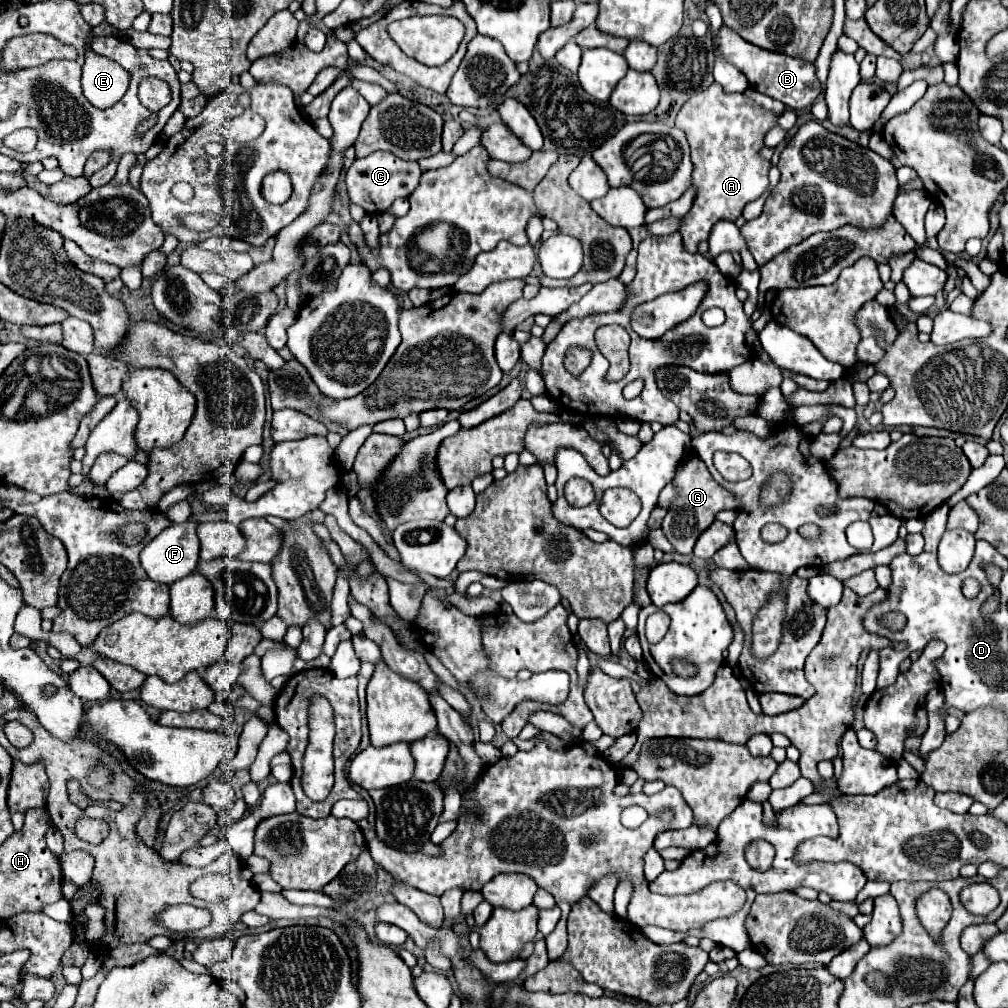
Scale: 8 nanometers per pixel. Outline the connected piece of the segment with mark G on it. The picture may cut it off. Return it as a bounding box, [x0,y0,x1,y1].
[661,449,737,555]

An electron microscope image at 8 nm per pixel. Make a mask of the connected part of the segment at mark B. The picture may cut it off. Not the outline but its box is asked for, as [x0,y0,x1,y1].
[715,25,819,111]

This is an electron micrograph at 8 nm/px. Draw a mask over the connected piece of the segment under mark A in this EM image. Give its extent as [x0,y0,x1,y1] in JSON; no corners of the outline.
[675,83,777,253]

